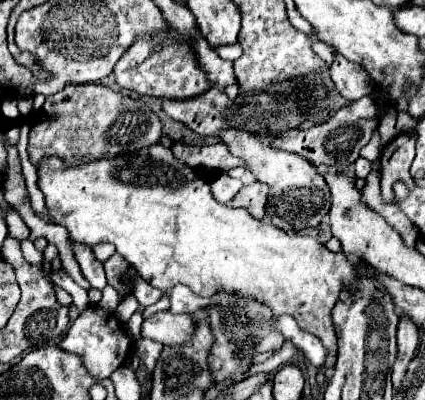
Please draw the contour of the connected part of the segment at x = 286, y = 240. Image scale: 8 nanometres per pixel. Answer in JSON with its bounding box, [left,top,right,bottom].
[37,145,355,371]

